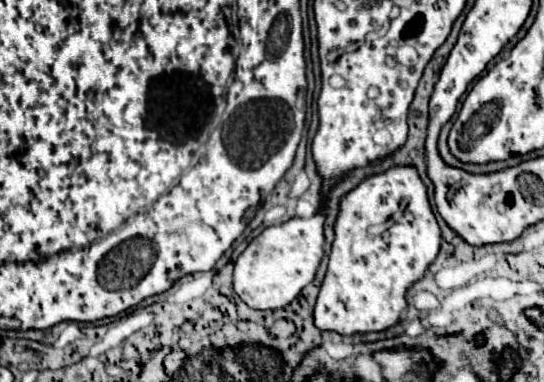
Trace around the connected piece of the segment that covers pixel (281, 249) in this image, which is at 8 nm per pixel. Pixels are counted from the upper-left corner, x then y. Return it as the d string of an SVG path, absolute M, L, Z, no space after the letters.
M325 214L311 218L291 218L279 226L265 228L235 262L235 292L245 304L259 310L273 310L291 304L299 292L313 282L317 266L323 258Z

